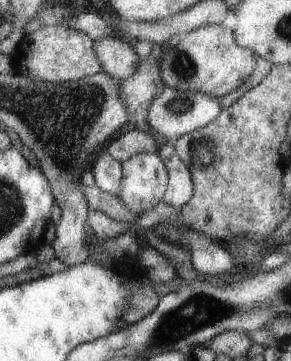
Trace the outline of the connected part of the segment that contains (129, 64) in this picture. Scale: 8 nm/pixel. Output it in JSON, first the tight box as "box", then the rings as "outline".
{"box":[94,34,139,82],"outline":[[[112,34],[94,40],[94,56],[100,62],[101,72],[116,82],[130,78],[139,64],[132,42]]]}

